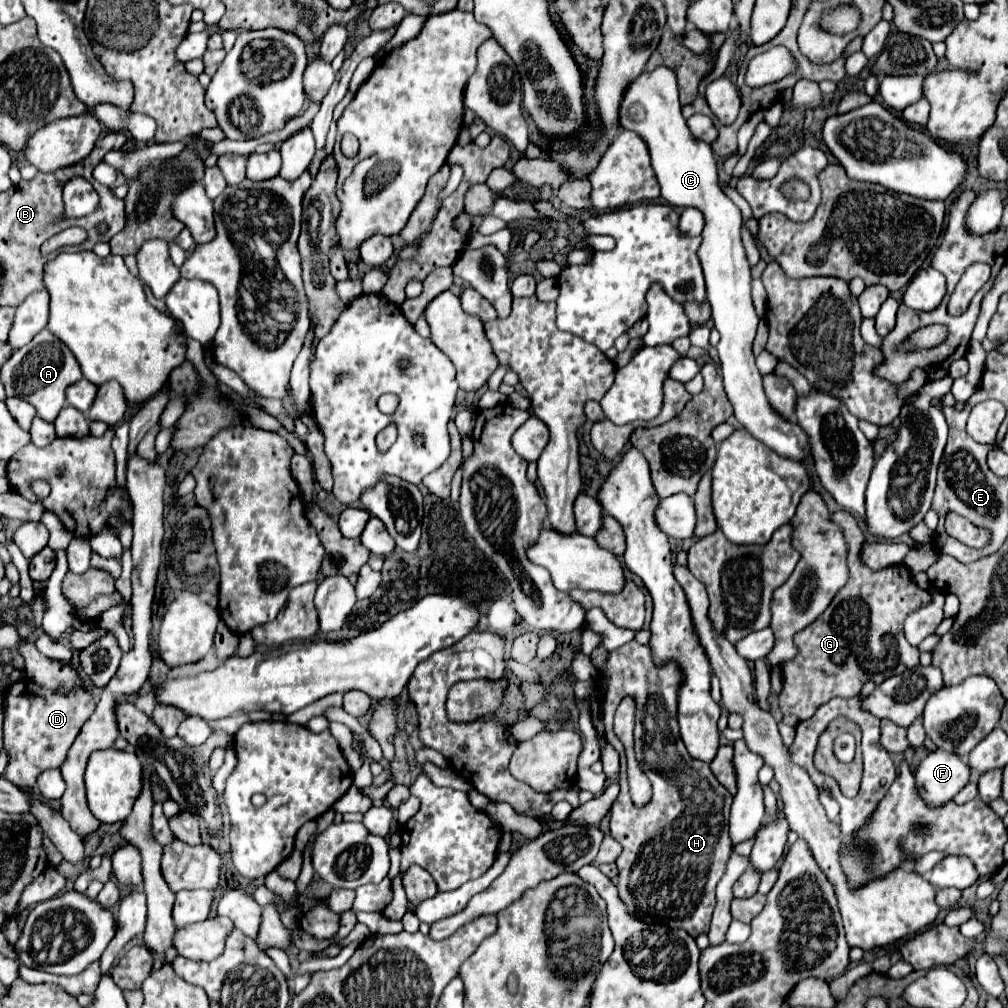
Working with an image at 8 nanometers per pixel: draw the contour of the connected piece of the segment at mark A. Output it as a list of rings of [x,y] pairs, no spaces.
[[[43,329],[41,333],[37,333],[27,345],[23,345],[21,349],[17,349],[13,353],[13,357],[1,367],[1,381],[5,385],[5,393],[7,397],[21,397],[25,401],[29,401],[35,409],[37,409],[37,415],[49,423],[55,421],[55,417],[59,415],[61,407],[65,405],[65,389],[71,385],[71,383],[77,383],[81,379],[81,369],[79,369],[79,363],[77,359],[73,357],[73,353],[69,351],[69,347],[59,341],[49,329]]]

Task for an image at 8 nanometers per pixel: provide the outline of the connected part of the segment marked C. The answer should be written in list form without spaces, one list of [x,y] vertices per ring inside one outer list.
[[[657,67],[651,73],[641,73],[623,93],[619,123],[623,129],[637,133],[651,157],[651,165],[659,179],[661,197],[669,205],[677,207],[697,207],[705,215],[703,243],[699,247],[699,259],[705,273],[707,299],[713,309],[715,329],[721,333],[721,341],[717,345],[721,375],[725,383],[727,399],[733,405],[737,421],[759,441],[763,441],[777,455],[807,461],[811,457],[809,437],[797,423],[781,417],[765,397],[761,385],[761,373],[755,365],[755,357],[751,351],[759,317],[753,309],[751,301],[751,269],[745,257],[745,249],[741,243],[741,211],[737,205],[723,193],[717,179],[717,161],[713,157],[711,147],[705,141],[699,141],[691,135],[679,103],[677,91],[677,75],[669,67]]]

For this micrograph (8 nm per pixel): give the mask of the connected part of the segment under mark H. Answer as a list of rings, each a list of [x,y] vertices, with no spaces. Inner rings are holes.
[[[631,641],[609,653],[607,665],[599,675],[609,677],[603,709],[605,738],[621,755],[621,793],[611,809],[611,835],[623,845],[623,853],[615,861],[619,869],[619,899],[633,917],[639,917],[645,923],[663,923],[669,929],[685,929],[691,937],[697,937],[709,931],[715,907],[715,885],[721,879],[725,861],[731,853],[729,807],[733,797],[713,777],[707,763],[689,761],[689,757],[683,755],[685,751],[679,749],[679,741],[667,741],[665,745],[665,719],[669,719],[667,715],[677,713],[677,669],[673,669],[673,665],[653,669],[649,647]],[[625,695],[631,695],[637,701],[635,755],[653,785],[653,799],[641,809],[635,807],[629,797],[625,751],[613,733],[615,711],[619,699]],[[677,761],[681,767],[677,773],[679,777],[675,775]]]

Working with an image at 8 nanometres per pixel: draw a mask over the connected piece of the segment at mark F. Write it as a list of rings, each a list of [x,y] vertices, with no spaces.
[[[945,749],[929,753],[915,773],[919,793],[931,807],[953,799],[969,783],[969,777],[971,767],[957,753]]]

